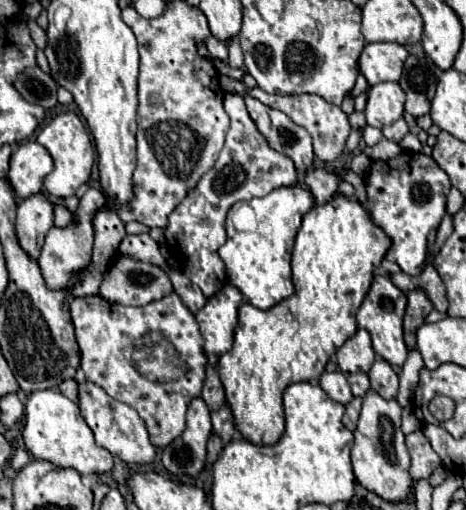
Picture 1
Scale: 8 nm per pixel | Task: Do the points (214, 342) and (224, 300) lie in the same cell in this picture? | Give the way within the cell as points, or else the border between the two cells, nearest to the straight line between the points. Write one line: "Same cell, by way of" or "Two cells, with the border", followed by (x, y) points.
Same cell, by way of (219, 341)

